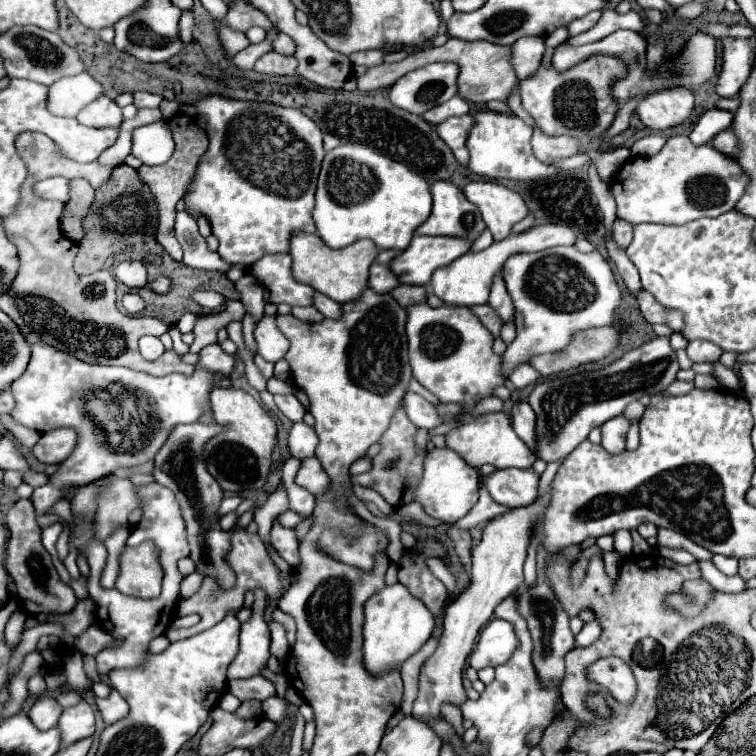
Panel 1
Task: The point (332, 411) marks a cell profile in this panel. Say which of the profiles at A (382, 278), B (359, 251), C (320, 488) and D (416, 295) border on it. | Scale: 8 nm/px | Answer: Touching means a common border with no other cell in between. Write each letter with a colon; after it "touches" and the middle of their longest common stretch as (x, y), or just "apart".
A: touches (376, 291)
B: touches (354, 298)
C: touches (325, 472)
D: touches (396, 301)

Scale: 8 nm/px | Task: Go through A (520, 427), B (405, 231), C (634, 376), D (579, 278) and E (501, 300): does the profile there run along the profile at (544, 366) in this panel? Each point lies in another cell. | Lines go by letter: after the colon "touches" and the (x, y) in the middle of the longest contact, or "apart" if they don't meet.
A: apart
B: apart
C: touches (552, 375)
D: touches (569, 342)
E: apart

